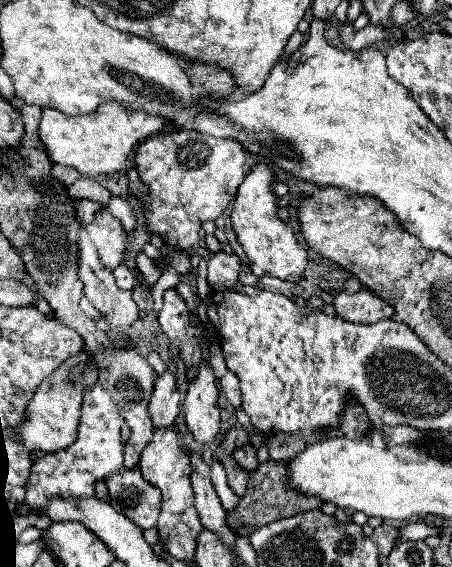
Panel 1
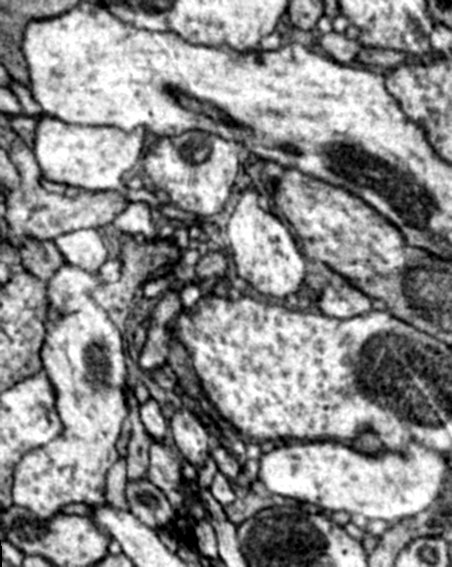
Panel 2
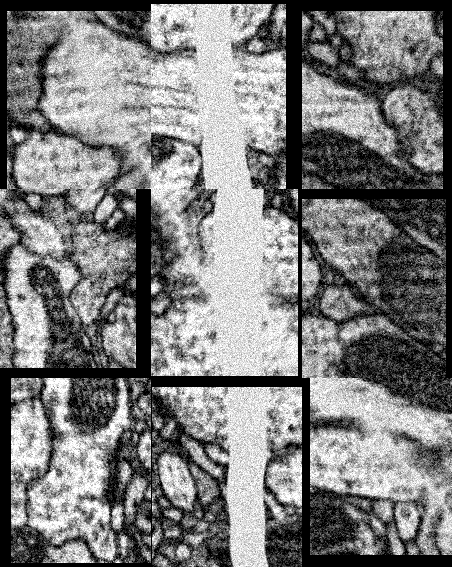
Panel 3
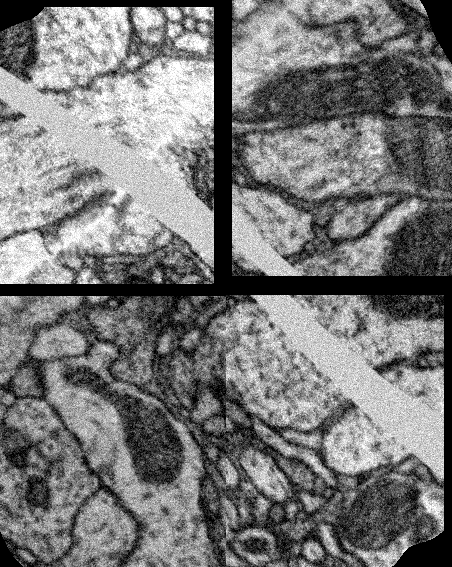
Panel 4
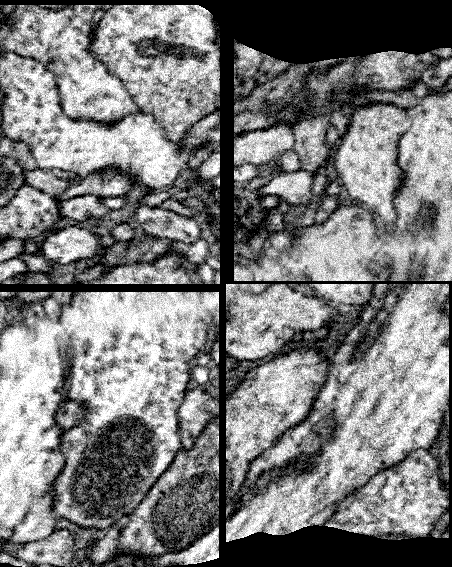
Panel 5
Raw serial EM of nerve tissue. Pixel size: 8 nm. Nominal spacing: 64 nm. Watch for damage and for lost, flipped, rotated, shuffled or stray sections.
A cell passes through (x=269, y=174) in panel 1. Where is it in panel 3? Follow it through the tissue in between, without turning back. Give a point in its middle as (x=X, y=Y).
(x=289, y=258)

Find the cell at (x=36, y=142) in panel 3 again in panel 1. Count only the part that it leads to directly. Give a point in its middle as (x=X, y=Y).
(x=93, y=145)

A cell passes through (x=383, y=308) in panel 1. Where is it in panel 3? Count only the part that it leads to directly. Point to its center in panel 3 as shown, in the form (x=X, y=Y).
(x=341, y=304)

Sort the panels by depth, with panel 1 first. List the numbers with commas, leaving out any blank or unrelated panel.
1, 5, 2, 4, 3

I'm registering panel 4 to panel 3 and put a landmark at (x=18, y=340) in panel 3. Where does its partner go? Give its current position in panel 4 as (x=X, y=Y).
(x=85, y=443)

